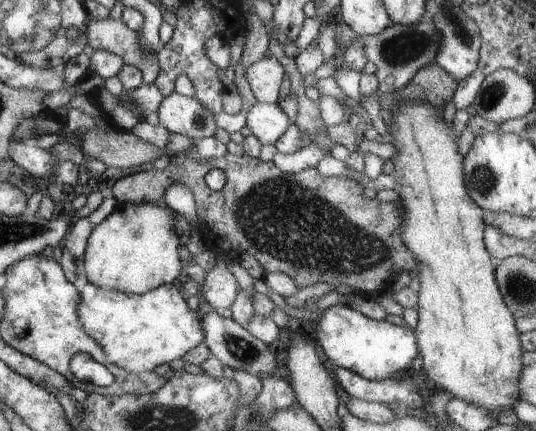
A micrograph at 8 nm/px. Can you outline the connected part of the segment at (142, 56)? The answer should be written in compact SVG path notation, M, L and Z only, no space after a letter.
M89 17L87 27L82 30L87 36L86 52L108 51L124 59L125 64L136 65L143 74L143 82L154 82L159 71L157 54L152 56L140 50L136 32L120 19Z

